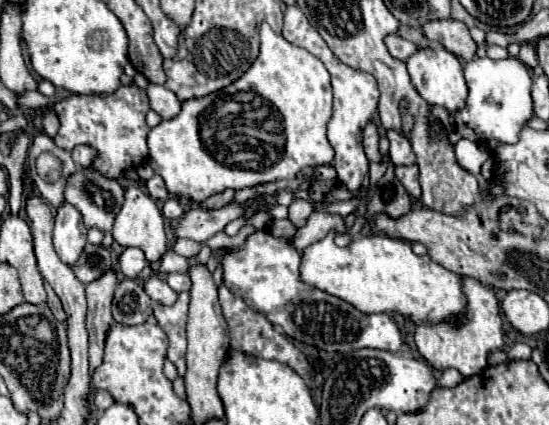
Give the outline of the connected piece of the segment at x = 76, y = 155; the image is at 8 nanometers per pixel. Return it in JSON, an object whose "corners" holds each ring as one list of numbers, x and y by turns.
{"corners":[[81,144,81,146,75,146,71,150,71,156,73,156,73,160,75,160,77,166,91,166,95,162,95,158,99,156,99,152,93,146]]}

